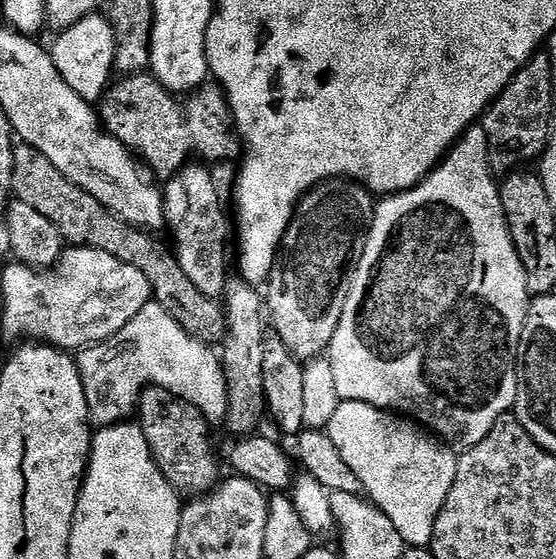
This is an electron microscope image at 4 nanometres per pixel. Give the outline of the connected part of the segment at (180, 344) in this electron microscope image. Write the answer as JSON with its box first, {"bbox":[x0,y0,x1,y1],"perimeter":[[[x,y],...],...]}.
{"bbox":[75,302,228,429],"perimeter":[[[156,302],[143,306],[119,334],[80,349],[75,359],[87,394],[89,419],[98,429],[128,421],[141,403],[142,392],[150,386],[191,402],[210,425],[220,425],[227,414],[228,386],[222,357],[210,345],[187,334]]]}

